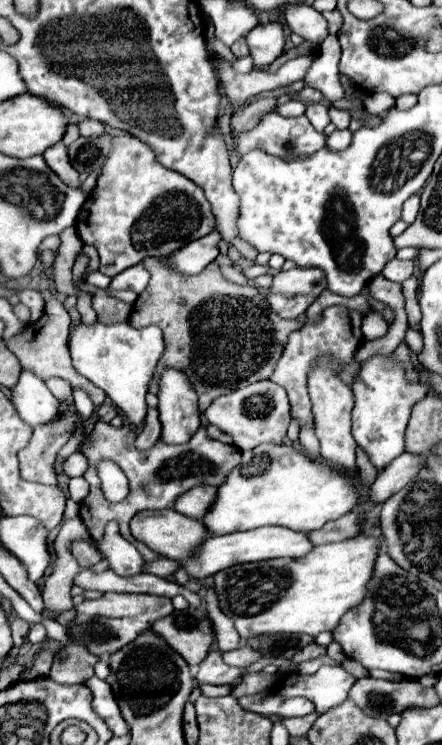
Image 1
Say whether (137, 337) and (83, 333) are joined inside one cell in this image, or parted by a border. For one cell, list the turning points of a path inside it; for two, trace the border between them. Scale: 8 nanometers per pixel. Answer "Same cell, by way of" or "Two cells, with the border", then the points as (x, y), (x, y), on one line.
Same cell, by way of (134, 352)

